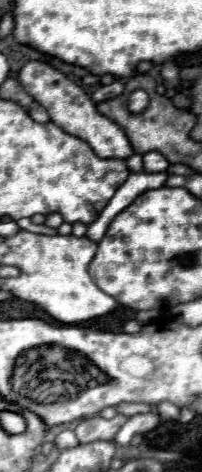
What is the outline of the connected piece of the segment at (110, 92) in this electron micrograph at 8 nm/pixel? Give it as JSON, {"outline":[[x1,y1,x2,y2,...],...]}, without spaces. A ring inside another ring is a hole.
{"outline":[[114,80,112,84,108,86,100,86,94,94,92,94,92,100,94,102,104,102,104,100,110,100,110,98,116,98,118,94,122,94,122,82,120,80]]}

